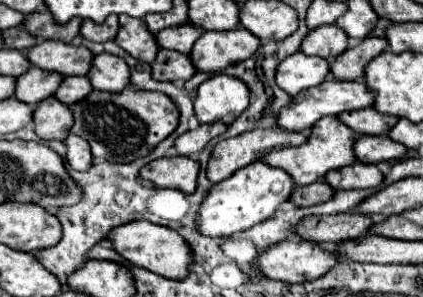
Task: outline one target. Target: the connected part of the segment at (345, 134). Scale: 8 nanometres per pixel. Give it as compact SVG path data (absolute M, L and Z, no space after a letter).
M323 117L321 121L317 121L311 127L311 135L307 137L307 141L299 147L287 147L287 149L275 149L271 153L267 153L265 157L261 157L259 161L283 169L285 173L289 173L289 177L293 179L295 185L309 185L315 181L321 181L323 175L331 169L339 169L345 165L351 165L355 161L353 155L353 143L355 143L357 135L347 129L337 117Z

